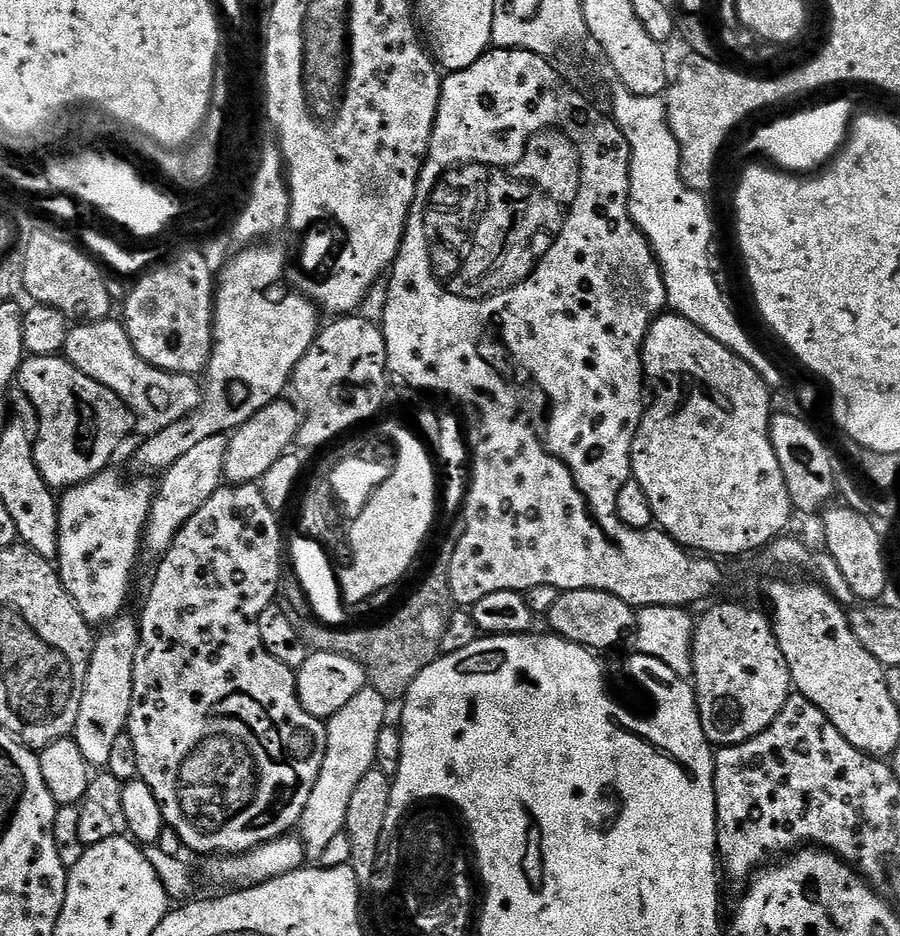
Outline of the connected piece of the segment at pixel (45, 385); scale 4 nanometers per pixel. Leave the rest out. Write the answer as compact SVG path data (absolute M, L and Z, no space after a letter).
M25 355L18 373L18 388L28 396L40 420L34 462L53 490L70 489L105 471L124 439L133 435L132 412L124 405L124 400L118 398L114 390L82 374L82 370L75 368L63 355Z

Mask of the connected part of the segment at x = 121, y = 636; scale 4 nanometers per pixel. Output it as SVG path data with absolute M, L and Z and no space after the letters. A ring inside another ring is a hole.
M121 614L109 620L104 632L95 637L92 657L86 674L86 686L82 690L82 706L78 706L78 722L74 739L82 758L93 769L107 769L113 743L118 734L126 731L130 718L130 706L134 694L134 654L140 641L140 625L135 615Z

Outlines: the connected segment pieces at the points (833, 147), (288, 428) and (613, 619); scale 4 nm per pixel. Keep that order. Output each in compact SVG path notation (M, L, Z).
M828 100L817 108L784 116L764 124L744 144L748 158L763 158L769 165L789 174L812 174L823 169L844 147L850 125L854 119L852 104L848 100Z
M287 399L275 400L270 406L258 410L241 428L231 433L228 441L228 453L224 463L224 478L229 484L250 484L278 462L278 458L293 447L300 429L302 412L295 403L287 404Z
M570 590L562 592L558 602L550 606L546 617L551 631L564 640L574 642L597 654L603 654L607 648L616 648L633 639L636 635L637 609L622 602L614 594L606 594L602 590Z

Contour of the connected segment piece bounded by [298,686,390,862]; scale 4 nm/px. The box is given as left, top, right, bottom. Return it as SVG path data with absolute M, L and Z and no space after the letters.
M366 686L338 710L338 714L328 717L326 727L328 737L326 738L326 754L322 758L322 770L318 770L318 782L314 782L314 790L310 790L310 798L306 801L306 810L302 810L302 818L298 825L300 841L304 843L304 854L309 861L319 862L326 846L344 831L346 826L346 809L350 807L350 798L358 782L371 768L376 766L376 751L378 750L378 734L385 728L388 716L389 701L378 690Z

